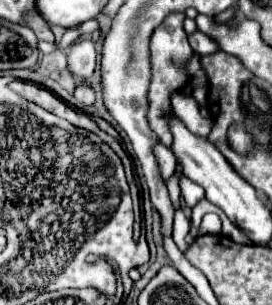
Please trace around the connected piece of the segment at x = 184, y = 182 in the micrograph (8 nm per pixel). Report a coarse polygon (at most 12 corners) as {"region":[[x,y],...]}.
{"region":[[179,177],[181,195],[193,207],[205,191],[191,179]]}

